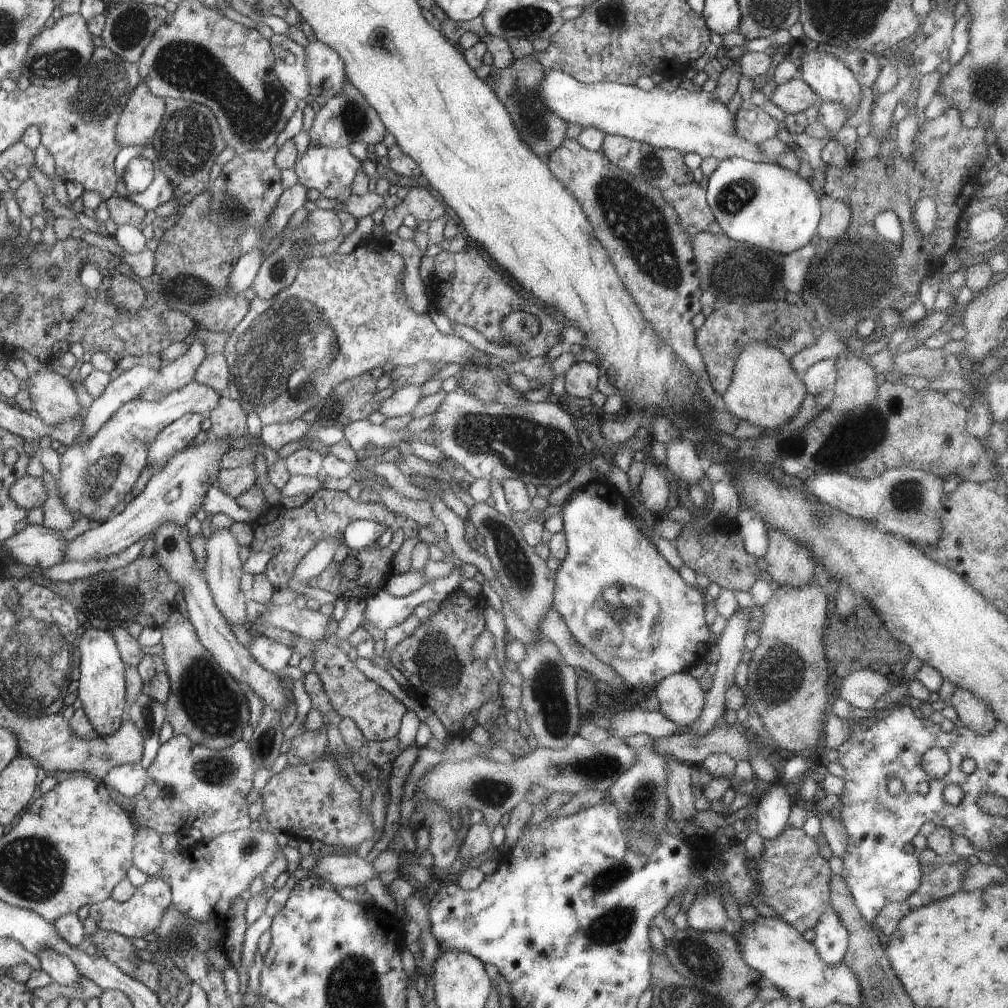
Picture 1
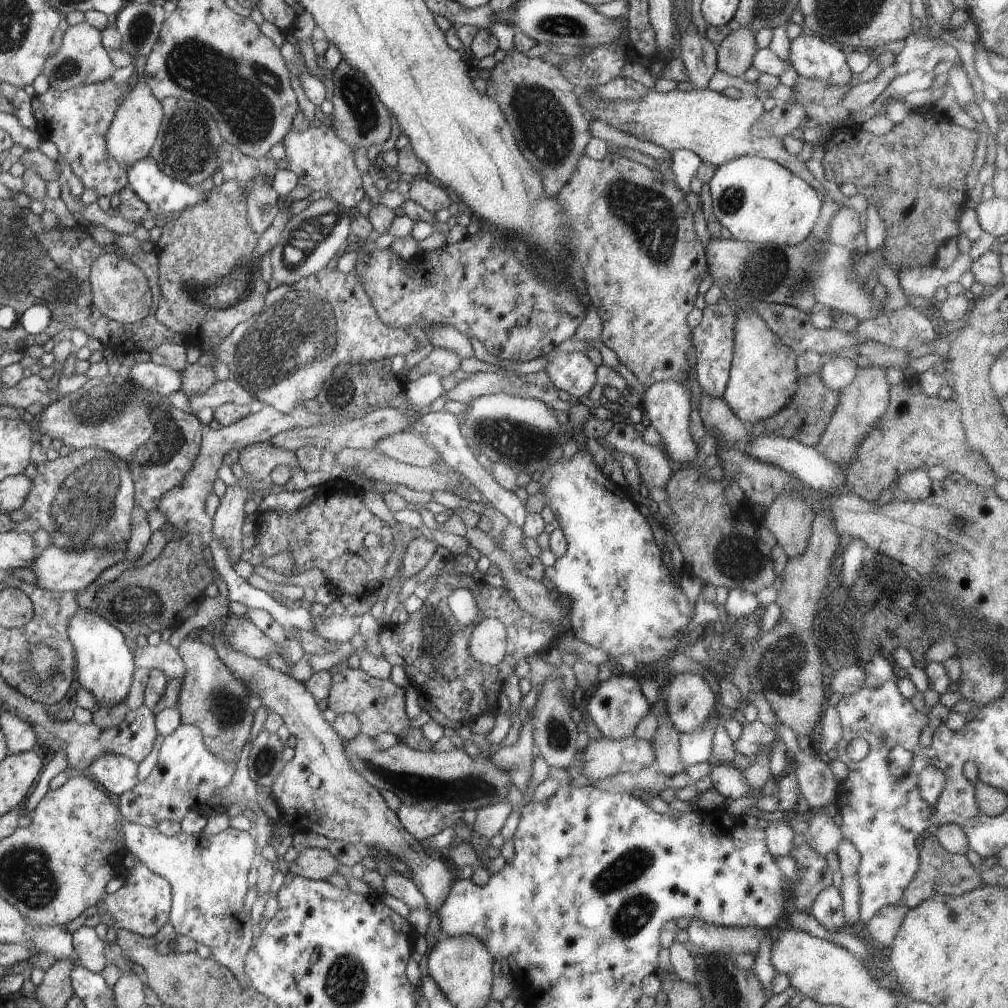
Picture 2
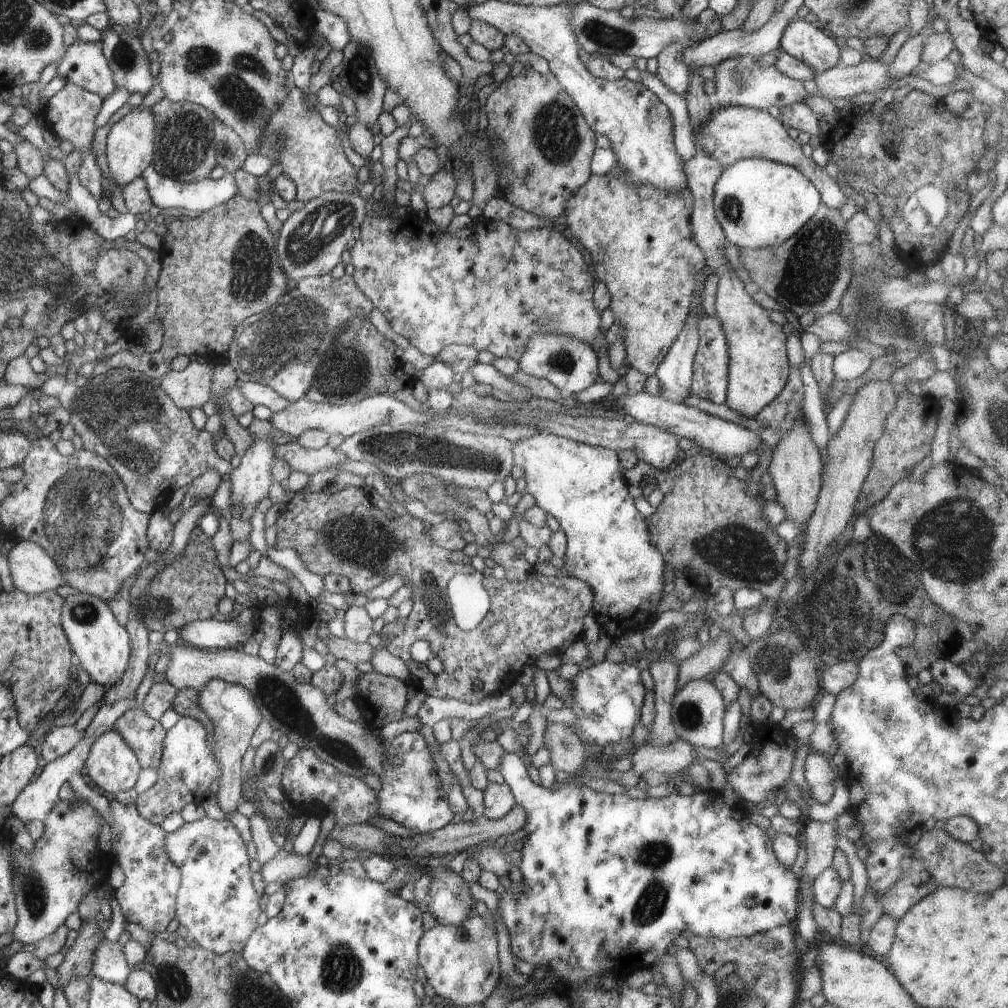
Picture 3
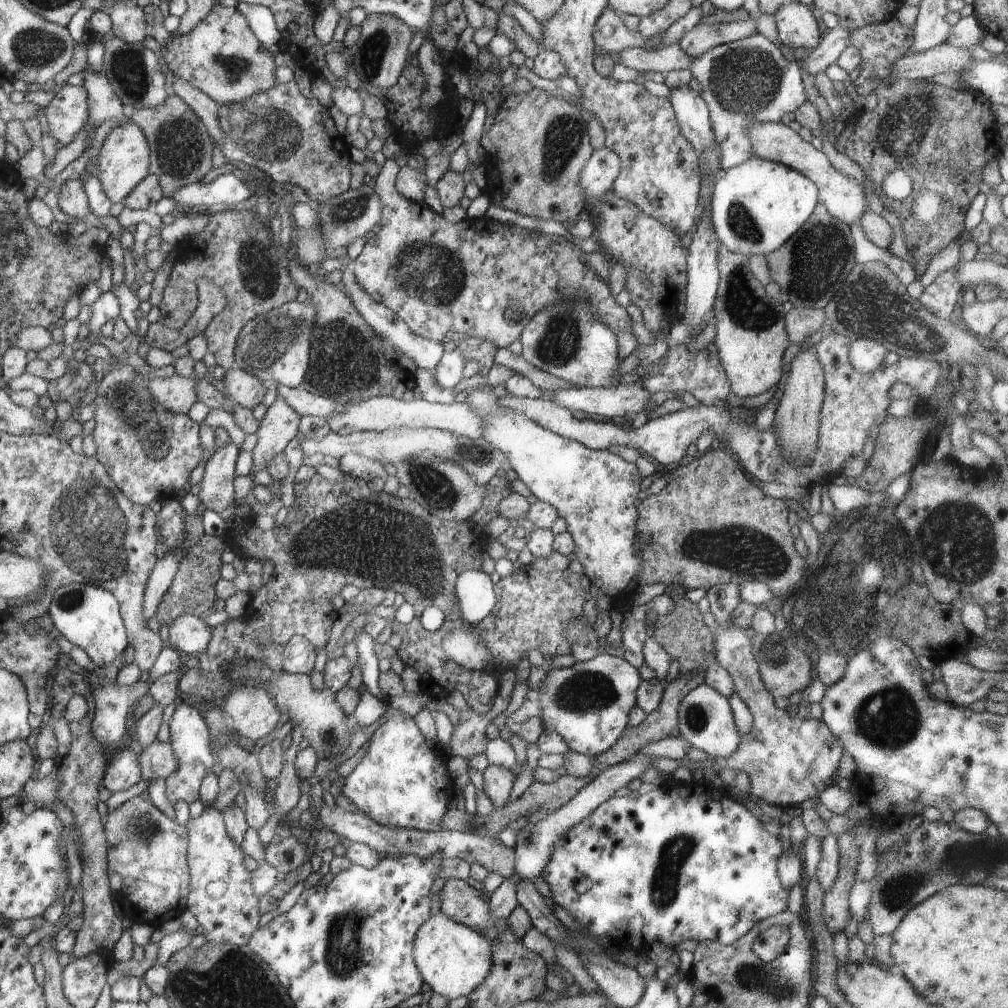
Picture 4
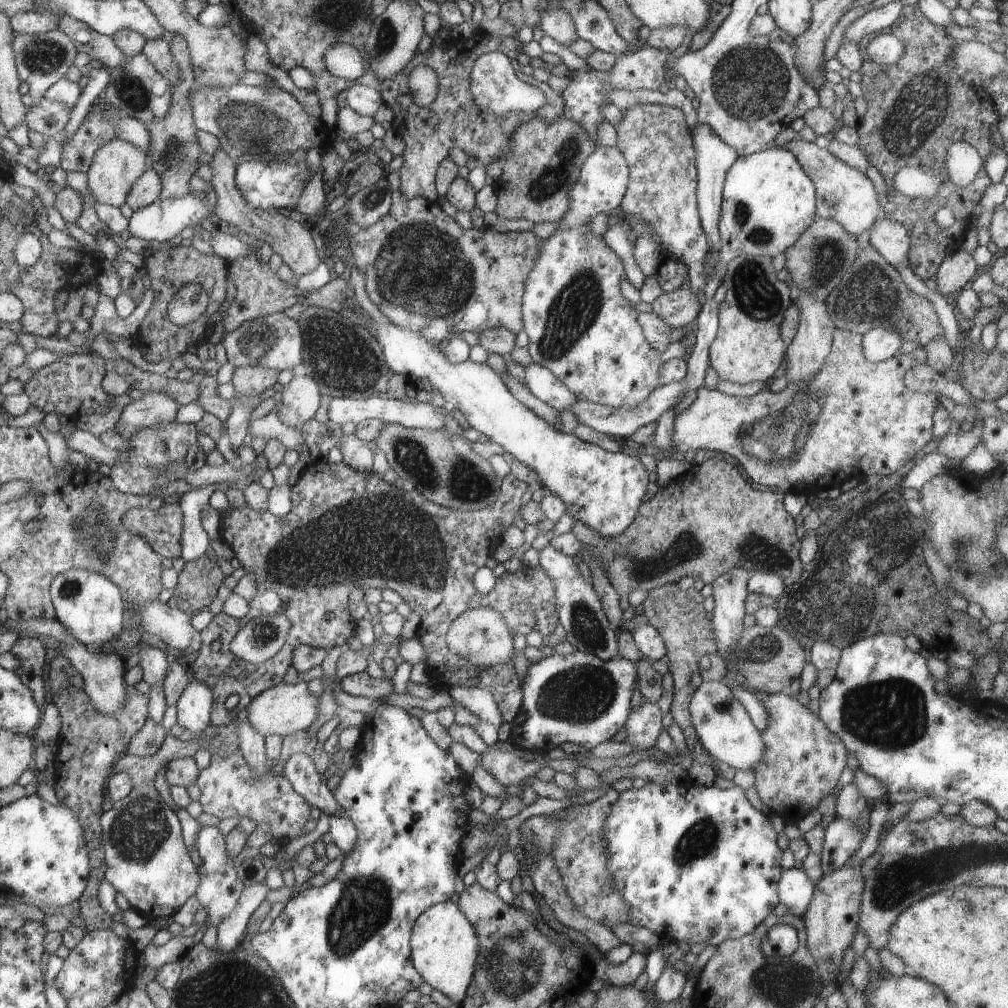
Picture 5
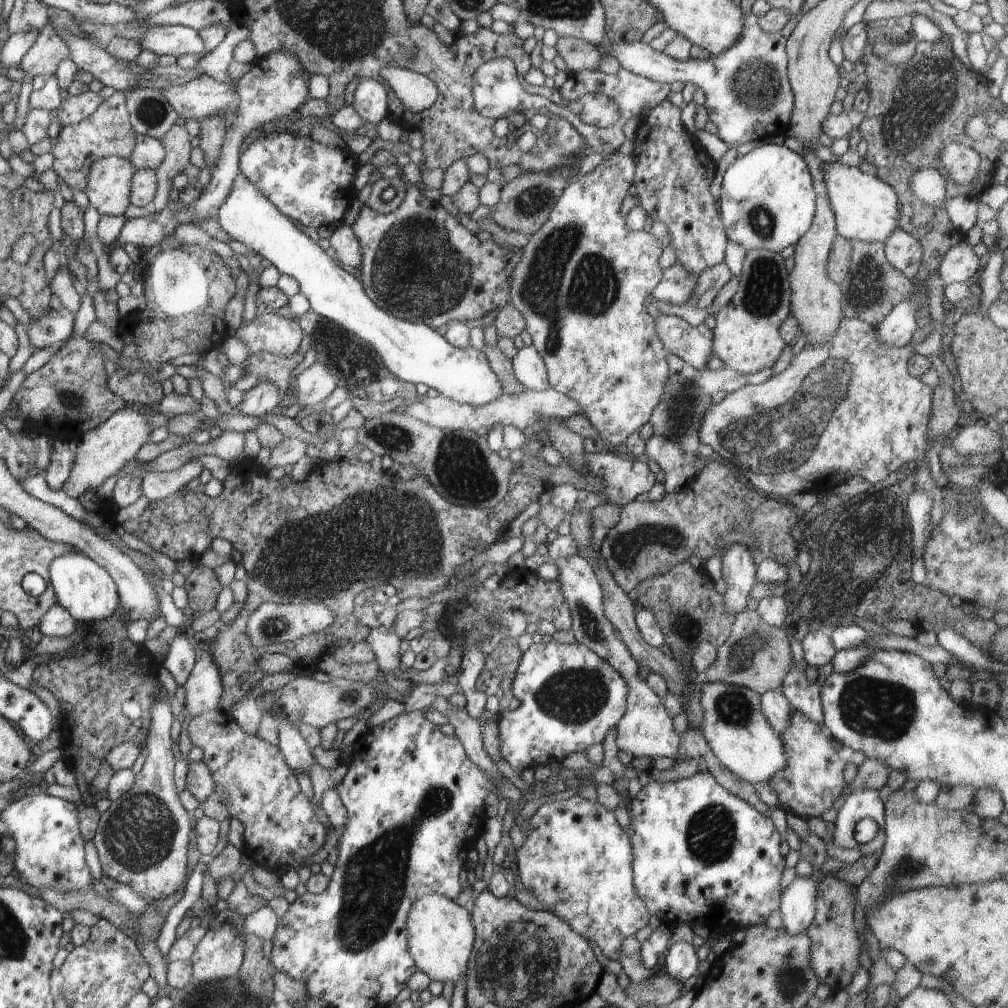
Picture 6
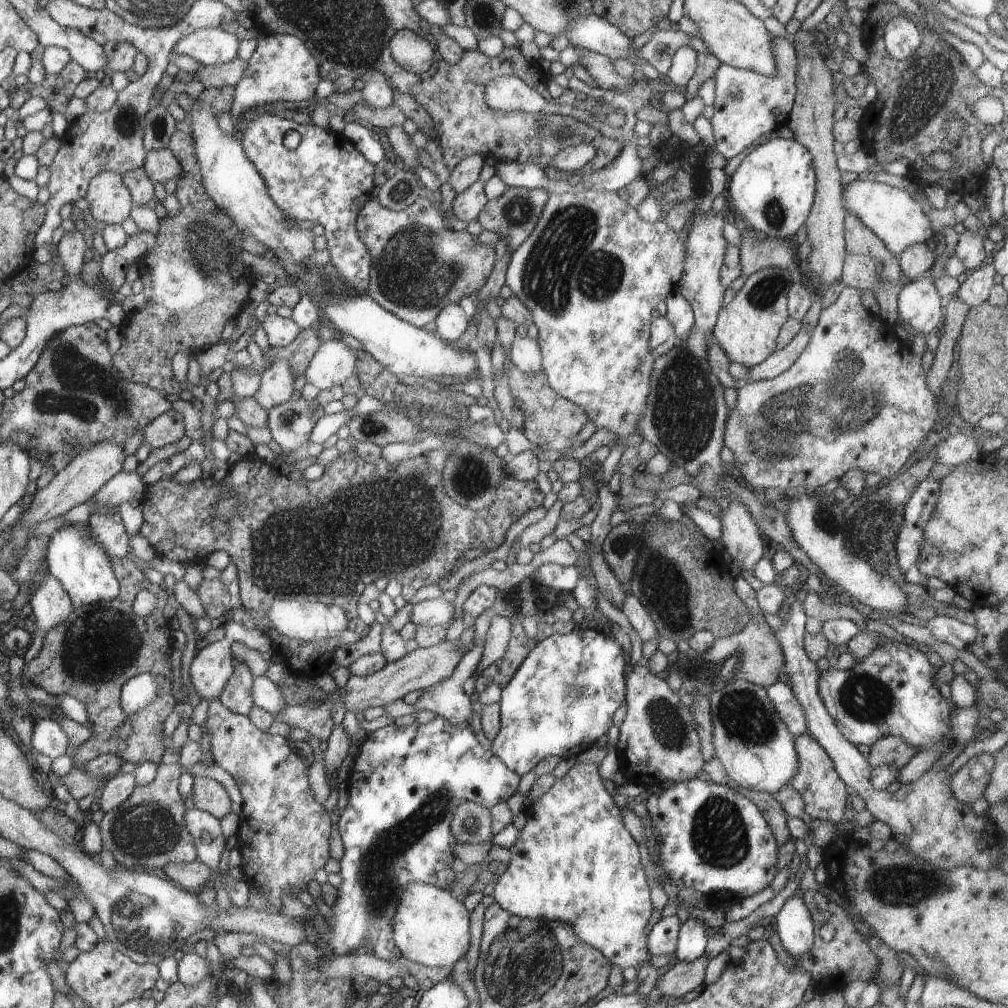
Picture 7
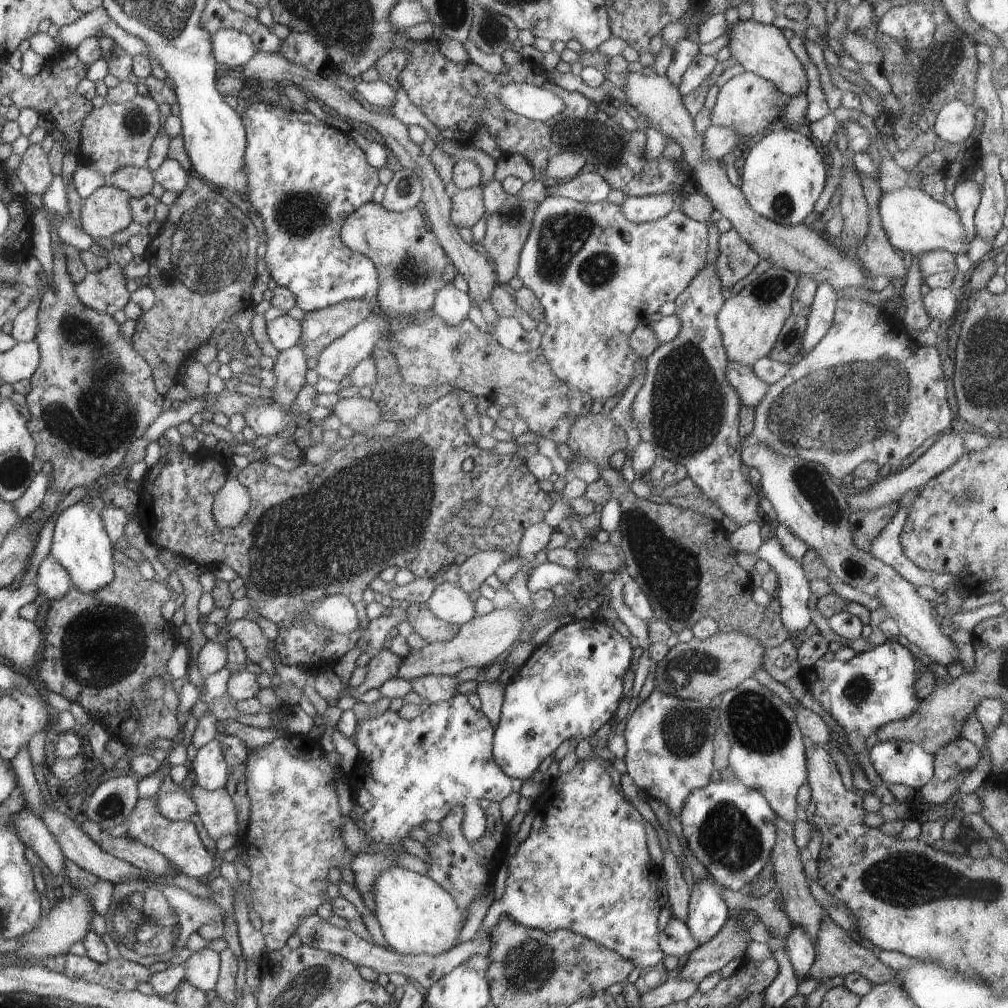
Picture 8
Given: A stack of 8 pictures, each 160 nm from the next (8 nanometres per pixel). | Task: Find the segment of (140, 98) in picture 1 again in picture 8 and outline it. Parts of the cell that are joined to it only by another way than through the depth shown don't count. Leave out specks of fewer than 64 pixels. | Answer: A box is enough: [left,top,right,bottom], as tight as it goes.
[82,181,135,240]

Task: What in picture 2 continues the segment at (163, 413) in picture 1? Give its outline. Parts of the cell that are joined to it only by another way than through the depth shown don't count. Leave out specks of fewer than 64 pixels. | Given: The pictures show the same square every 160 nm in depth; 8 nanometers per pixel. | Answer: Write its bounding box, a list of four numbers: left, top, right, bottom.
[22,378,255,550]

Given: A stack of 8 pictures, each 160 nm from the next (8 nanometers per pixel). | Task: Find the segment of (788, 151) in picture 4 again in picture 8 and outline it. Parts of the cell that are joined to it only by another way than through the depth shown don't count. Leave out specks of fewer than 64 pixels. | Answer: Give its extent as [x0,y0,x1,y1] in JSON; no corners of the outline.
[877,188,969,257]

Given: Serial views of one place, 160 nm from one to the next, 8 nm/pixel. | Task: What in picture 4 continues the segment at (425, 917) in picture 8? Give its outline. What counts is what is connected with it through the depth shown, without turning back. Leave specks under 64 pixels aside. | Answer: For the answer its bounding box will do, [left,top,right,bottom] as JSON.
[413,910,492,1000]

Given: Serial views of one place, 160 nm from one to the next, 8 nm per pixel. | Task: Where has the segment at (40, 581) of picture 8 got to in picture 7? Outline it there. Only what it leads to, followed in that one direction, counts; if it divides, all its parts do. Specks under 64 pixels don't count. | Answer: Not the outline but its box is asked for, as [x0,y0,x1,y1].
[21,574,75,663]

